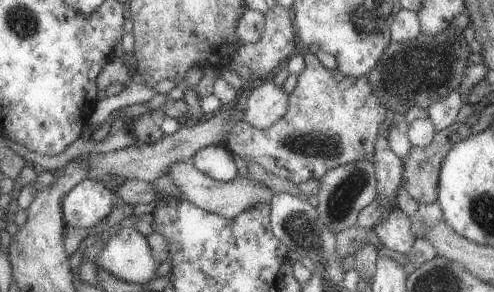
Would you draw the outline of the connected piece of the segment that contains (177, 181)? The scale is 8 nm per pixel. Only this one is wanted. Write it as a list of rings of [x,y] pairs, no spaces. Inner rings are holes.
[[[190,161],[173,163],[165,171],[165,174],[170,177],[172,183],[180,190],[186,200],[201,207],[204,211],[212,212],[228,219],[234,219],[241,211],[244,211],[252,204],[271,201],[272,190],[260,182],[246,178],[236,178],[231,182],[221,182],[198,171]]]

